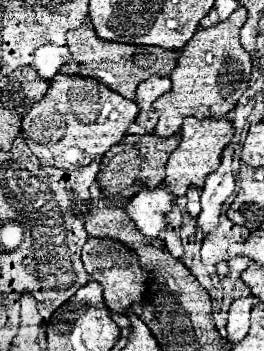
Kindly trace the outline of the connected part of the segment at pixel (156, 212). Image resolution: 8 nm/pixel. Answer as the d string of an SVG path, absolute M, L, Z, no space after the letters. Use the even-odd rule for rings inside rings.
M142 188L124 204L124 210L142 234L142 228L158 228L156 232L160 232L166 226L164 214L172 210L172 200L162 188Z

